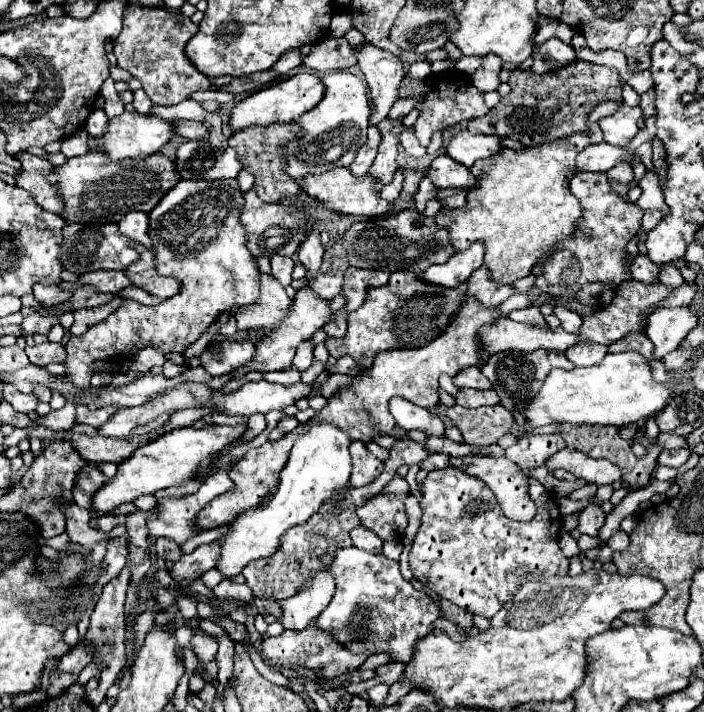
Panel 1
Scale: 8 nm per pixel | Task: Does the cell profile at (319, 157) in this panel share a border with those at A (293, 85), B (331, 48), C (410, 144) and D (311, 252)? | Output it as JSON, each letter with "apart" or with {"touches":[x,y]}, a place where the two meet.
{"A":{"touches":[318,102]},"B":{"touches":[336,70]},"C":"apart","D":"apart"}

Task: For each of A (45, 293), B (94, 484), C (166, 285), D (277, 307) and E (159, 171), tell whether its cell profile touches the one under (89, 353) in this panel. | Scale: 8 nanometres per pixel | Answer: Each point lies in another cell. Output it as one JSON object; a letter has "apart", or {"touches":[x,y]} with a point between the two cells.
{"A":"apart","B":"apart","C":{"touches":[153,260]},"D":{"touches":[256,296]},"E":{"touches":[161,197]}}

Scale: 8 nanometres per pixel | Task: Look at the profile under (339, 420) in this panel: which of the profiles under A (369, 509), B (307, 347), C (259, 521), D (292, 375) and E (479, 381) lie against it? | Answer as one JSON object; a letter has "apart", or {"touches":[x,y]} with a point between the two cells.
{"A":"apart","B":"apart","C":{"touches":[335,426]},"D":"apart","E":{"touches":[465,367]}}

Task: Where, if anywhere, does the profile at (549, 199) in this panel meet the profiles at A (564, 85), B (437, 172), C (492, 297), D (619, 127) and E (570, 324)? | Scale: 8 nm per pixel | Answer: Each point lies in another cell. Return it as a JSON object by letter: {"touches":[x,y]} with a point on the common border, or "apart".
{"A":{"touches":[576,132]},"B":{"touches":[474,179]},"C":{"touches":[491,279]},"D":{"touches":[602,118]},"E":"apart"}

